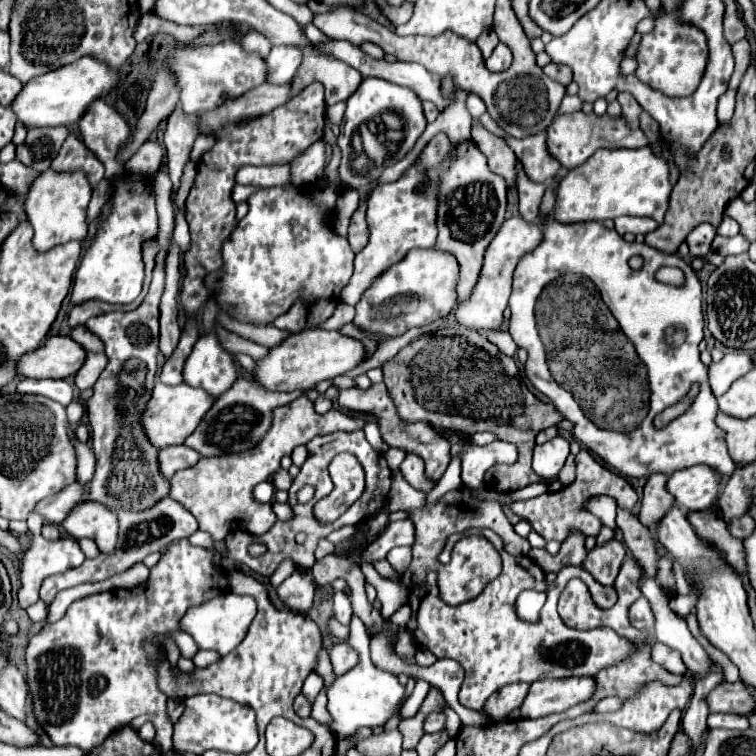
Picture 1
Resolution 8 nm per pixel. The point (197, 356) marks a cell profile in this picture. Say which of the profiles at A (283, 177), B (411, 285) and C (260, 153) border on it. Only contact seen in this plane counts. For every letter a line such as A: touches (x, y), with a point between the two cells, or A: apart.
A: apart
B: apart
C: touches (187, 358)

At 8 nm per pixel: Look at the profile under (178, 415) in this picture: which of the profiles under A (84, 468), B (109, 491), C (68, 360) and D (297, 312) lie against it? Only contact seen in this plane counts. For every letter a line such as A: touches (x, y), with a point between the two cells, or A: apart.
A: apart
B: touches (143, 415)
C: apart
D: apart

